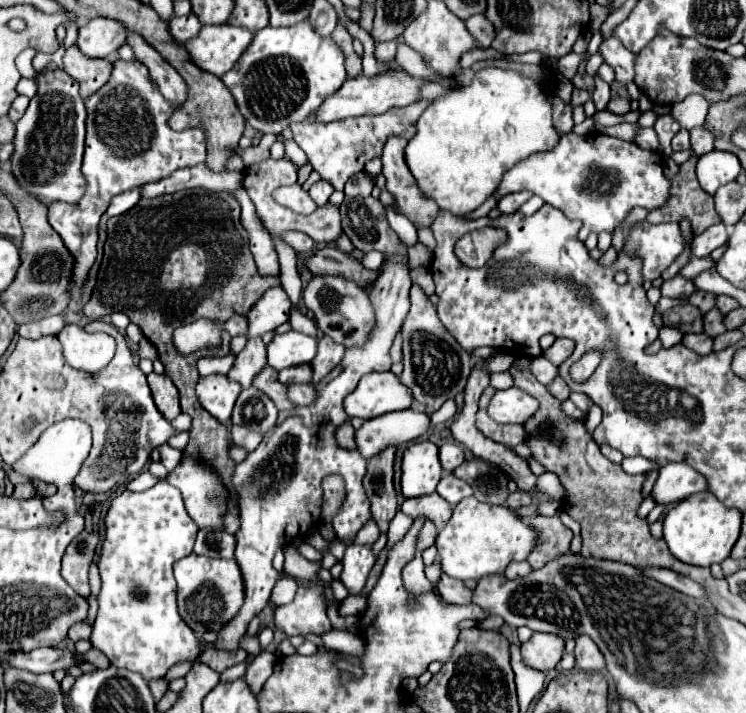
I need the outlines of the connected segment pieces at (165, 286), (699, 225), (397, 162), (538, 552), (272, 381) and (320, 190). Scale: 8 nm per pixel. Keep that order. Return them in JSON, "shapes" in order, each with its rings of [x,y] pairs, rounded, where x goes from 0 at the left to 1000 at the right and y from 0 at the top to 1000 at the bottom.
{"shapes":[[[[276,265],[239,268],[209,279],[188,279],[185,288],[177,290],[172,299],[150,304],[145,310],[145,335],[139,344],[139,363],[131,386],[134,388],[129,394],[129,405],[123,408],[123,419],[113,428],[113,442],[118,447],[137,447],[150,442],[153,436],[164,436],[174,445],[177,453],[182,453],[190,461],[193,473],[214,492],[212,498],[217,512],[223,515],[223,526],[233,534],[233,540],[241,548],[244,579],[252,579],[257,585],[257,599],[252,602],[255,621],[249,627],[249,635],[268,635],[268,641],[295,663],[298,675],[308,675],[316,649],[306,638],[306,602],[268,571],[260,551],[265,534],[263,506],[271,495],[257,495],[252,501],[228,501],[228,481],[236,459],[268,445],[300,453],[316,439],[332,439],[357,405],[375,397],[375,386],[354,388],[346,383],[340,360],[335,355],[332,324],[322,313],[319,279],[308,271],[284,271]]],[[[925,220],[912,231],[909,243],[901,248],[901,276],[895,288],[871,296],[866,304],[869,313],[912,313],[914,307],[922,307],[930,330],[938,330],[952,316],[965,313],[965,304],[957,293],[957,276],[944,271],[933,254],[933,226],[936,220]]],[[[523,192],[517,198],[512,215],[512,245],[517,248],[517,265],[528,273],[531,296],[544,302],[558,321],[576,318],[590,293],[563,271],[563,262],[542,226],[544,201],[547,198],[542,192]]],[[[721,722],[721,725],[708,728],[708,734],[724,745],[724,762],[705,784],[713,792],[713,798],[724,798],[735,787],[748,784],[751,778],[761,776],[764,759],[767,759],[767,745],[759,736],[753,736],[753,731],[748,725]]],[[[357,512],[357,515],[340,529],[338,540],[340,540],[343,546],[349,546],[351,551],[357,551],[357,554],[367,562],[367,568],[373,571],[373,576],[389,576],[389,574],[394,574],[394,568],[391,568],[391,565],[386,562],[386,557],[383,557],[383,540],[378,540],[378,537],[373,534],[373,523],[370,523],[362,512]]],[[[429,251],[426,257],[421,257],[418,262],[416,262],[416,276],[421,279],[421,285],[429,290],[429,288],[437,288],[440,285],[440,279],[442,279],[442,273],[445,273],[445,268],[448,268],[448,262],[440,257],[440,254],[434,254],[434,251]]]]}

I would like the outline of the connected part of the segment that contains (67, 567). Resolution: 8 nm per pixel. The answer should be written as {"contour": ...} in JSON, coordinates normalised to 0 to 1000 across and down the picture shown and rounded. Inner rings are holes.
{"contour":[[[110,745],[88,770],[83,784],[83,809],[86,815],[110,837],[121,835],[118,820],[118,795],[126,784],[126,773],[131,764],[131,750]]]}

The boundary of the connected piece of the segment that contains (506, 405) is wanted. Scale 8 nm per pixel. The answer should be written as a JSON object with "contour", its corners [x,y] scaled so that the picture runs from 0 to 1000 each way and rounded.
{"contour":[[[684,543],[665,548],[654,568],[654,582],[673,593],[702,593],[721,576],[721,571],[724,565],[713,554]]]}

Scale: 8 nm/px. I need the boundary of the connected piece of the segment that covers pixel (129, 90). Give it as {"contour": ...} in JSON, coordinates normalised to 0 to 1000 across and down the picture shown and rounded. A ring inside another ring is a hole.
{"contour":[[[182,83],[153,86],[145,116],[123,130],[113,144],[118,164],[110,243],[118,254],[118,271],[102,288],[75,282],[64,293],[67,316],[83,332],[99,363],[97,397],[105,403],[113,403],[118,394],[118,380],[129,363],[131,313],[150,276],[172,265],[214,254],[241,234],[260,234],[276,223],[273,187],[268,181],[249,181],[239,187],[225,178],[233,150],[209,125],[209,116],[198,105],[196,91]]]}

